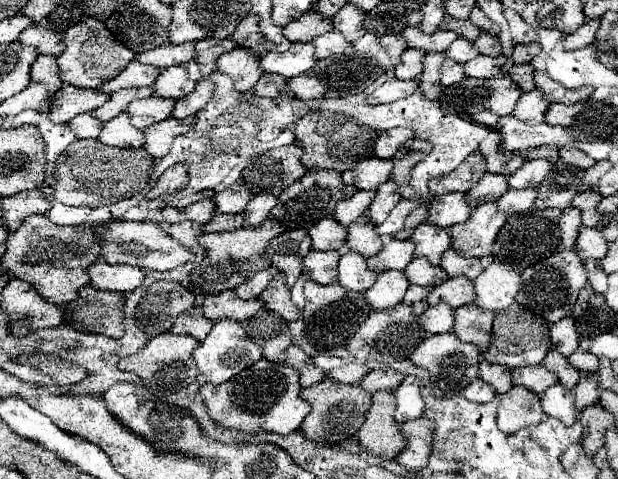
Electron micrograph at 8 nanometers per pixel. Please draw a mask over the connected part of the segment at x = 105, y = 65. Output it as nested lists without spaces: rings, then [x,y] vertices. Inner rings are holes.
[[[87,17],[75,23],[73,27],[69,27],[65,35],[65,45],[67,45],[65,51],[57,57],[59,73],[61,73],[63,83],[75,85],[75,87],[97,89],[105,81],[117,77],[127,67],[127,63],[135,59],[135,53],[127,45],[117,41],[113,33],[109,33],[107,25],[95,17]]]

